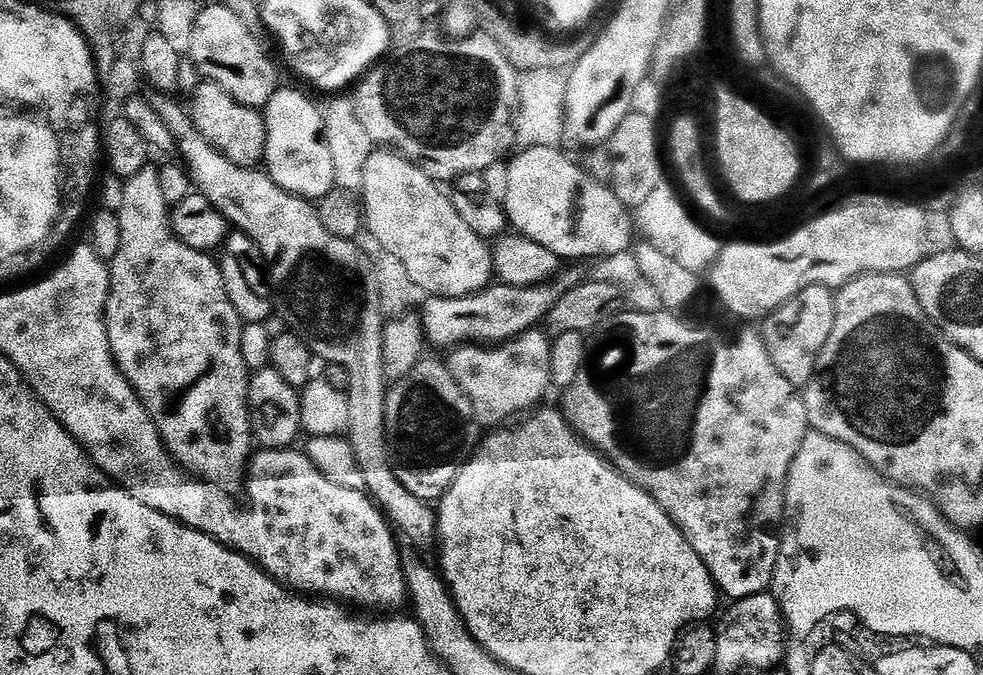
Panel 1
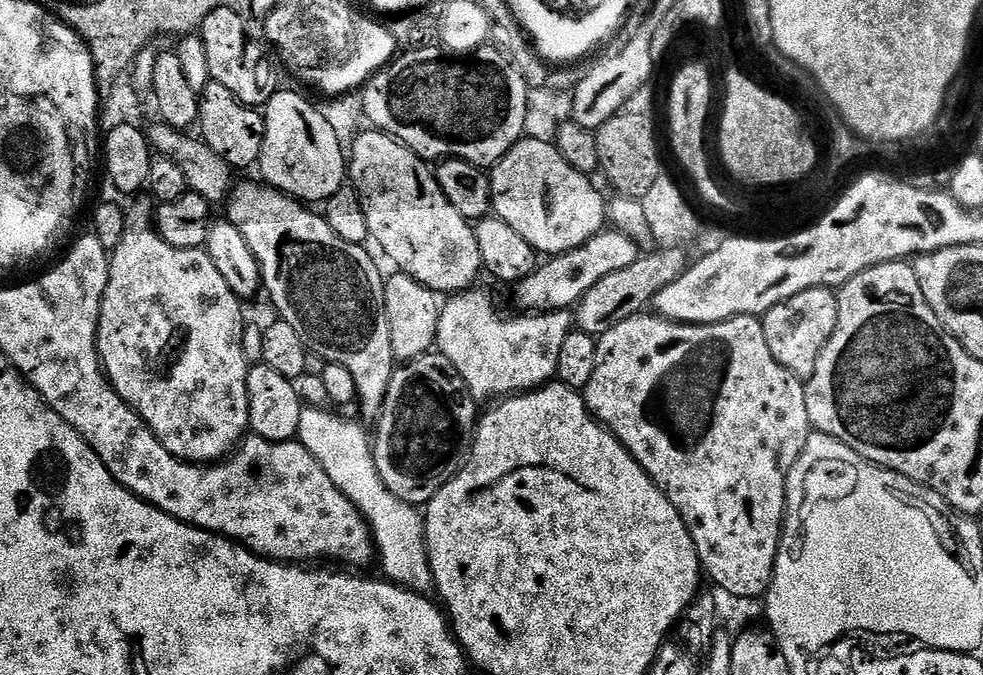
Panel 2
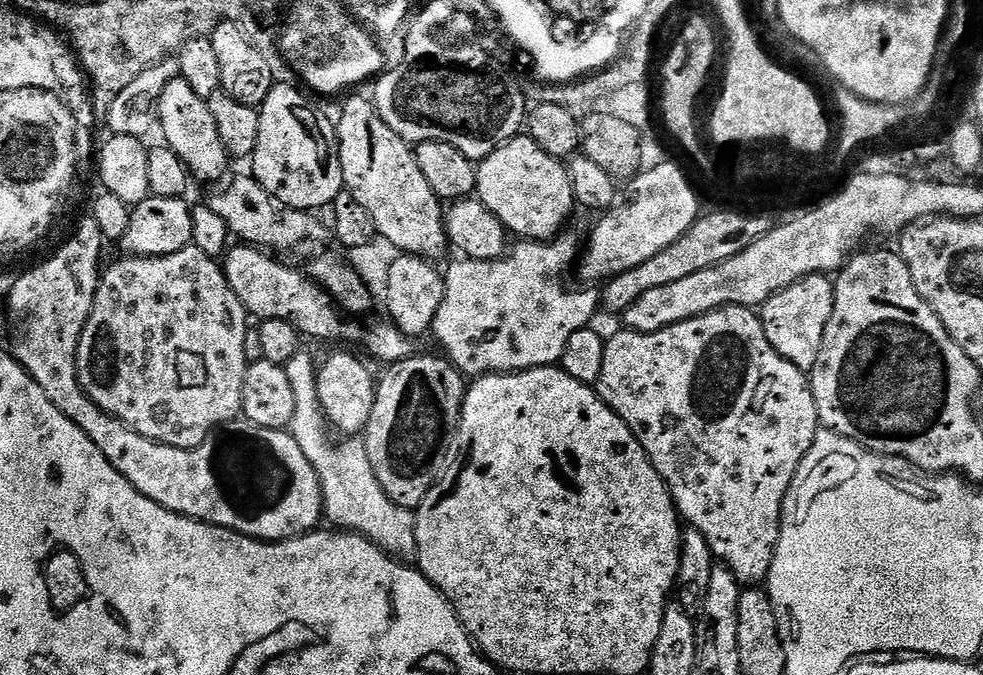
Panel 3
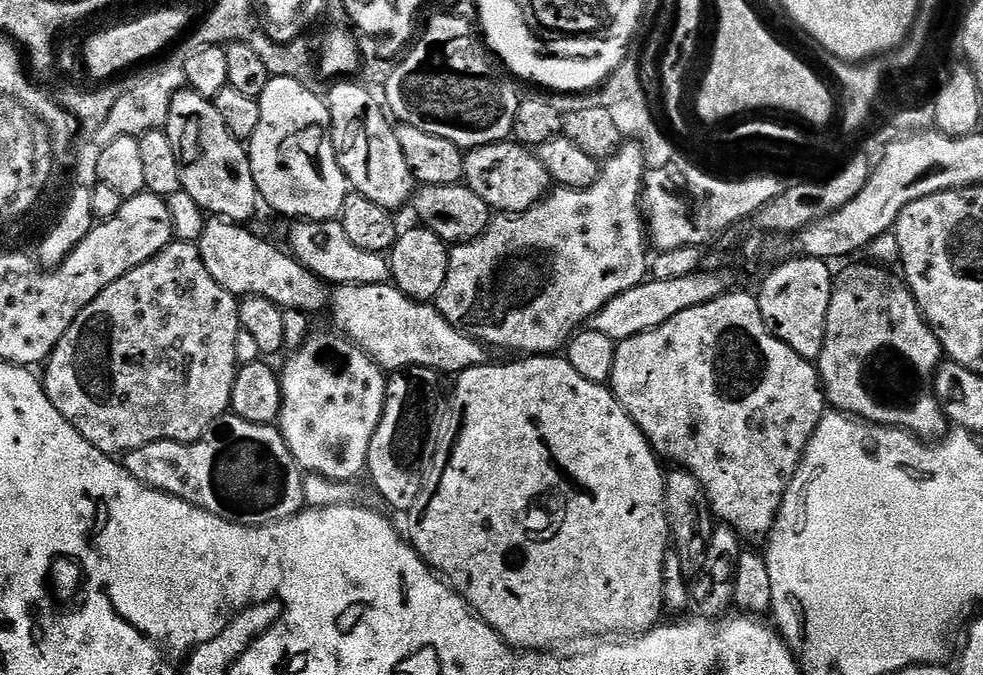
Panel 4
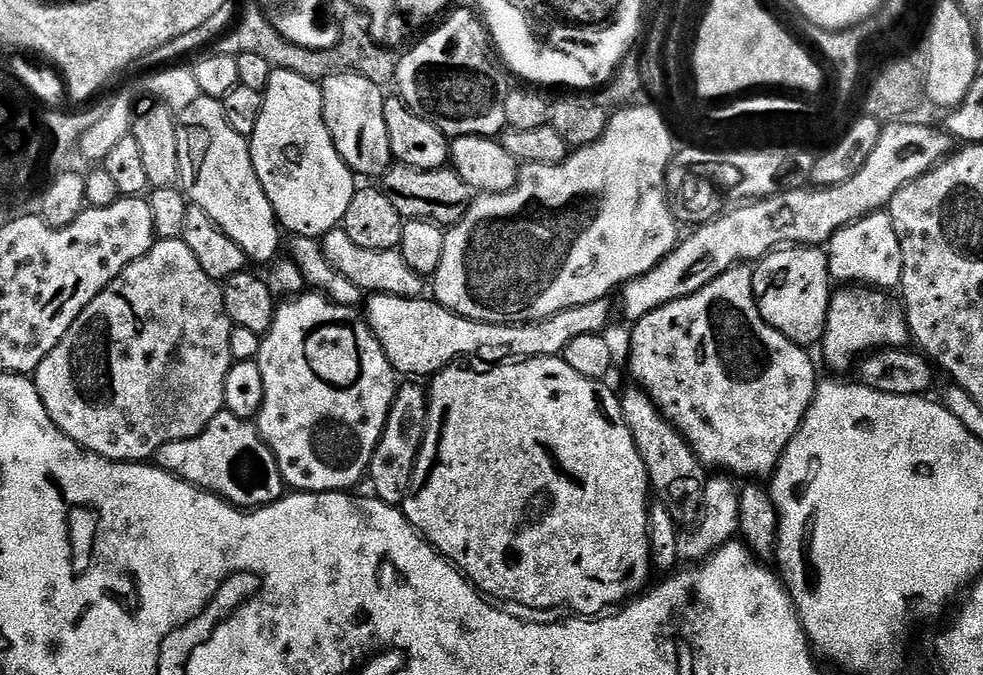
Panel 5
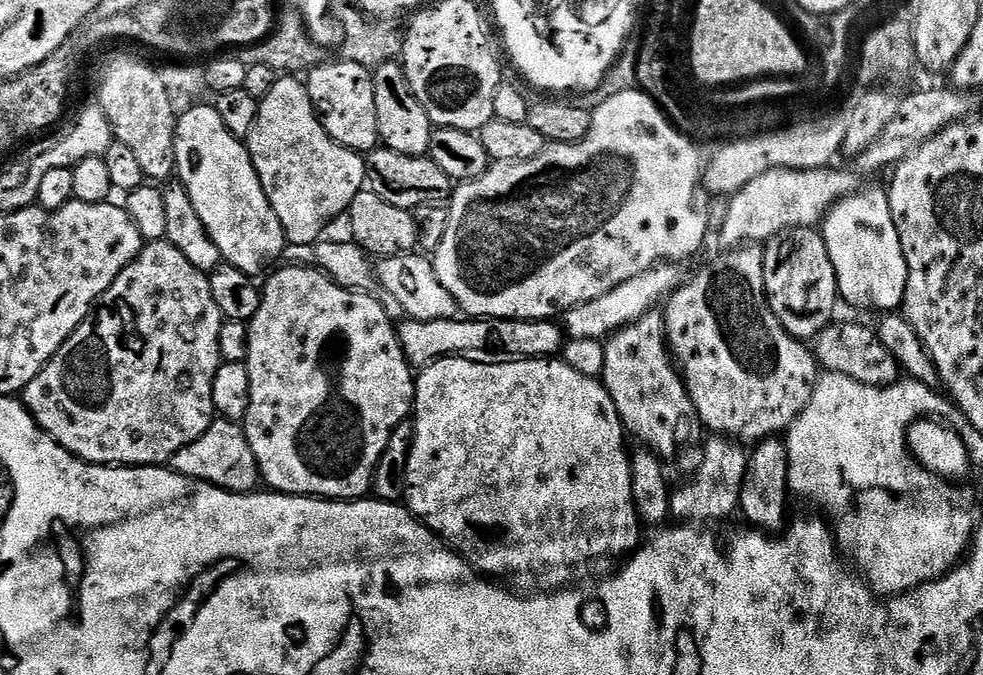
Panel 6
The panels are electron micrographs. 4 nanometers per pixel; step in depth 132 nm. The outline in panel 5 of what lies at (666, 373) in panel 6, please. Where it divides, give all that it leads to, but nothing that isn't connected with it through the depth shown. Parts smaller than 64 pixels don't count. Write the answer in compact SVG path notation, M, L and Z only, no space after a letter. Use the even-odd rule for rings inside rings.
M639 386L631 387L619 393L622 418L626 418L630 434L634 434L634 446L638 446L642 462L646 462L651 491L655 499L664 504L677 526L695 525L702 516L704 488L708 485L709 473L684 435L660 413L659 406L649 398L647 392Z

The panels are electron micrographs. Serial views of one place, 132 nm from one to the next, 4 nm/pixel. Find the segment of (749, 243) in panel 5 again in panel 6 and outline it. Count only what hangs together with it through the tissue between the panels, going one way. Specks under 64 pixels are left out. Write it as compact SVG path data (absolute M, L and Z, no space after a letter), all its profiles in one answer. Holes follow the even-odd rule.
M837 166L811 168L810 170L790 170L789 168L771 168L755 176L746 186L733 192L727 201L728 209L724 212L724 225L720 228L720 236L728 246L736 246L739 240L744 242L767 242L771 236L784 228L811 228L819 225L828 209L843 196L857 187L858 179L855 171L843 172ZM672 262L658 263L653 268L646 269L642 274L606 290L604 294L598 294L594 299L575 304L563 313L562 326L565 333L571 339L590 338L603 341L617 328L624 328L633 320L639 320L651 309L651 306L656 306L656 303L659 305L680 287L682 277L676 267L677 265Z

